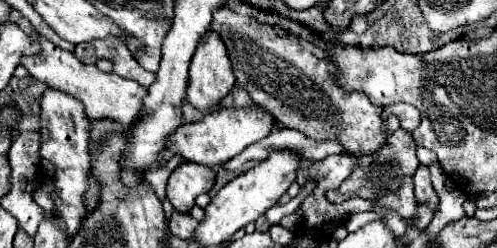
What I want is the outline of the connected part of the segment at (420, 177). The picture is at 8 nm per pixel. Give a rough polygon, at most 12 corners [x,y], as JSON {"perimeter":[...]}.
{"perimeter":[[428,167],[414,175],[414,195],[420,205],[436,211],[440,197],[430,183]]}

